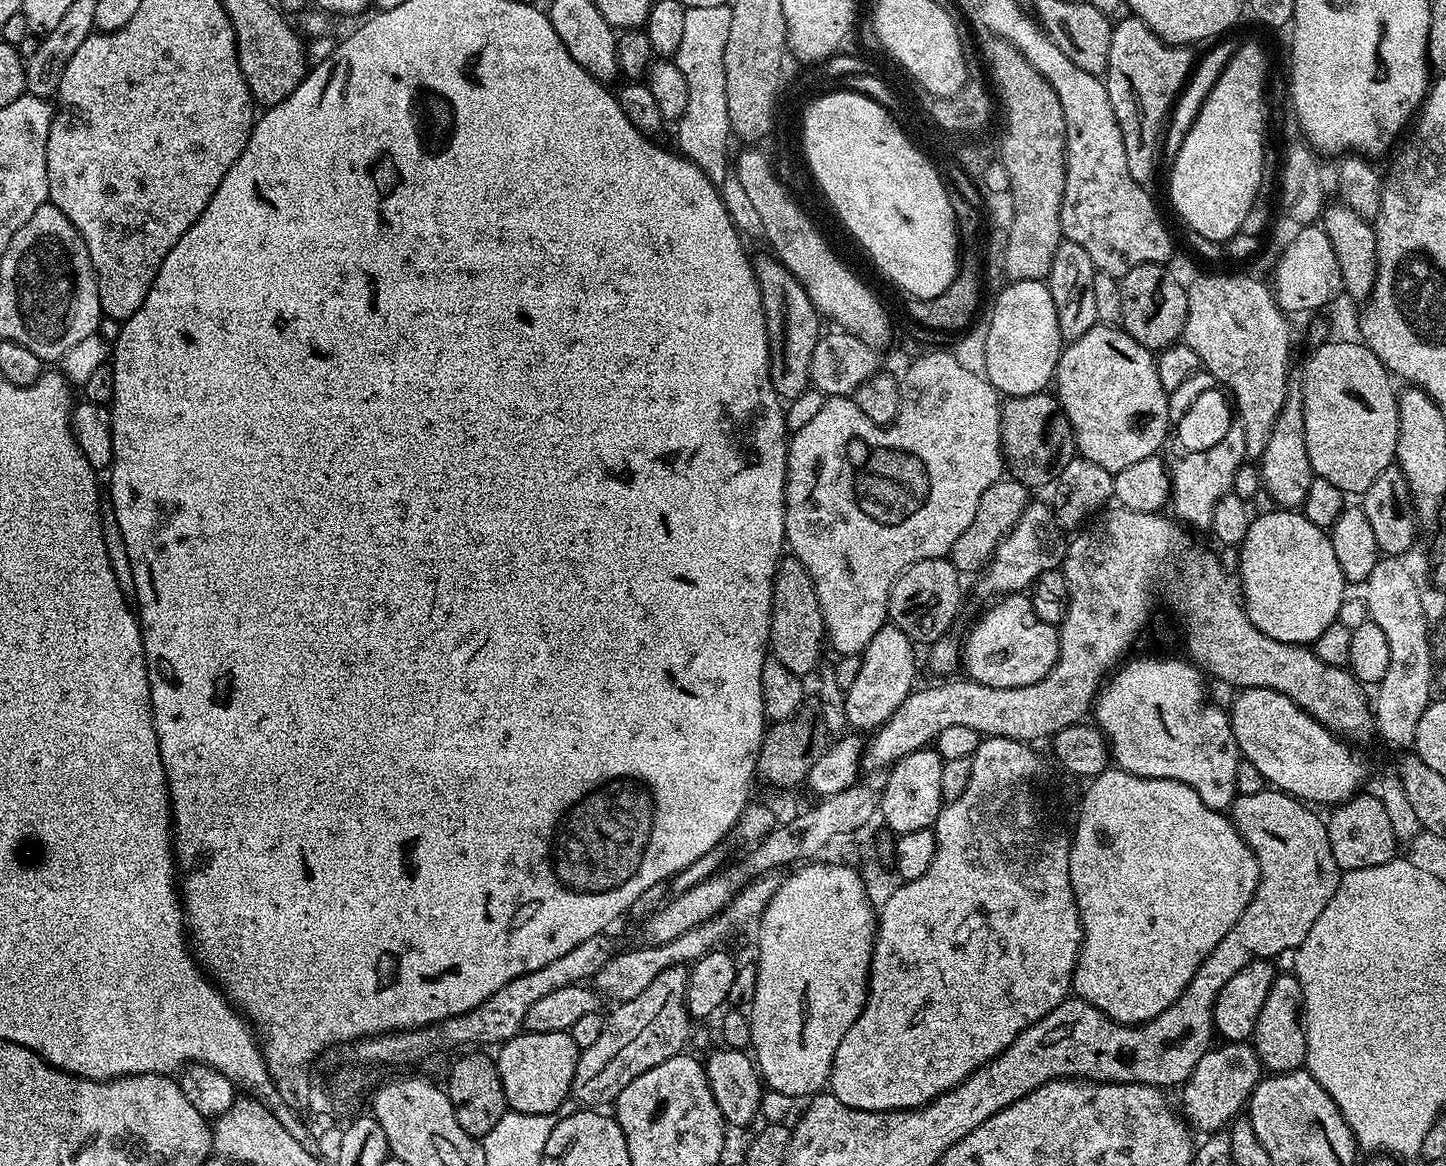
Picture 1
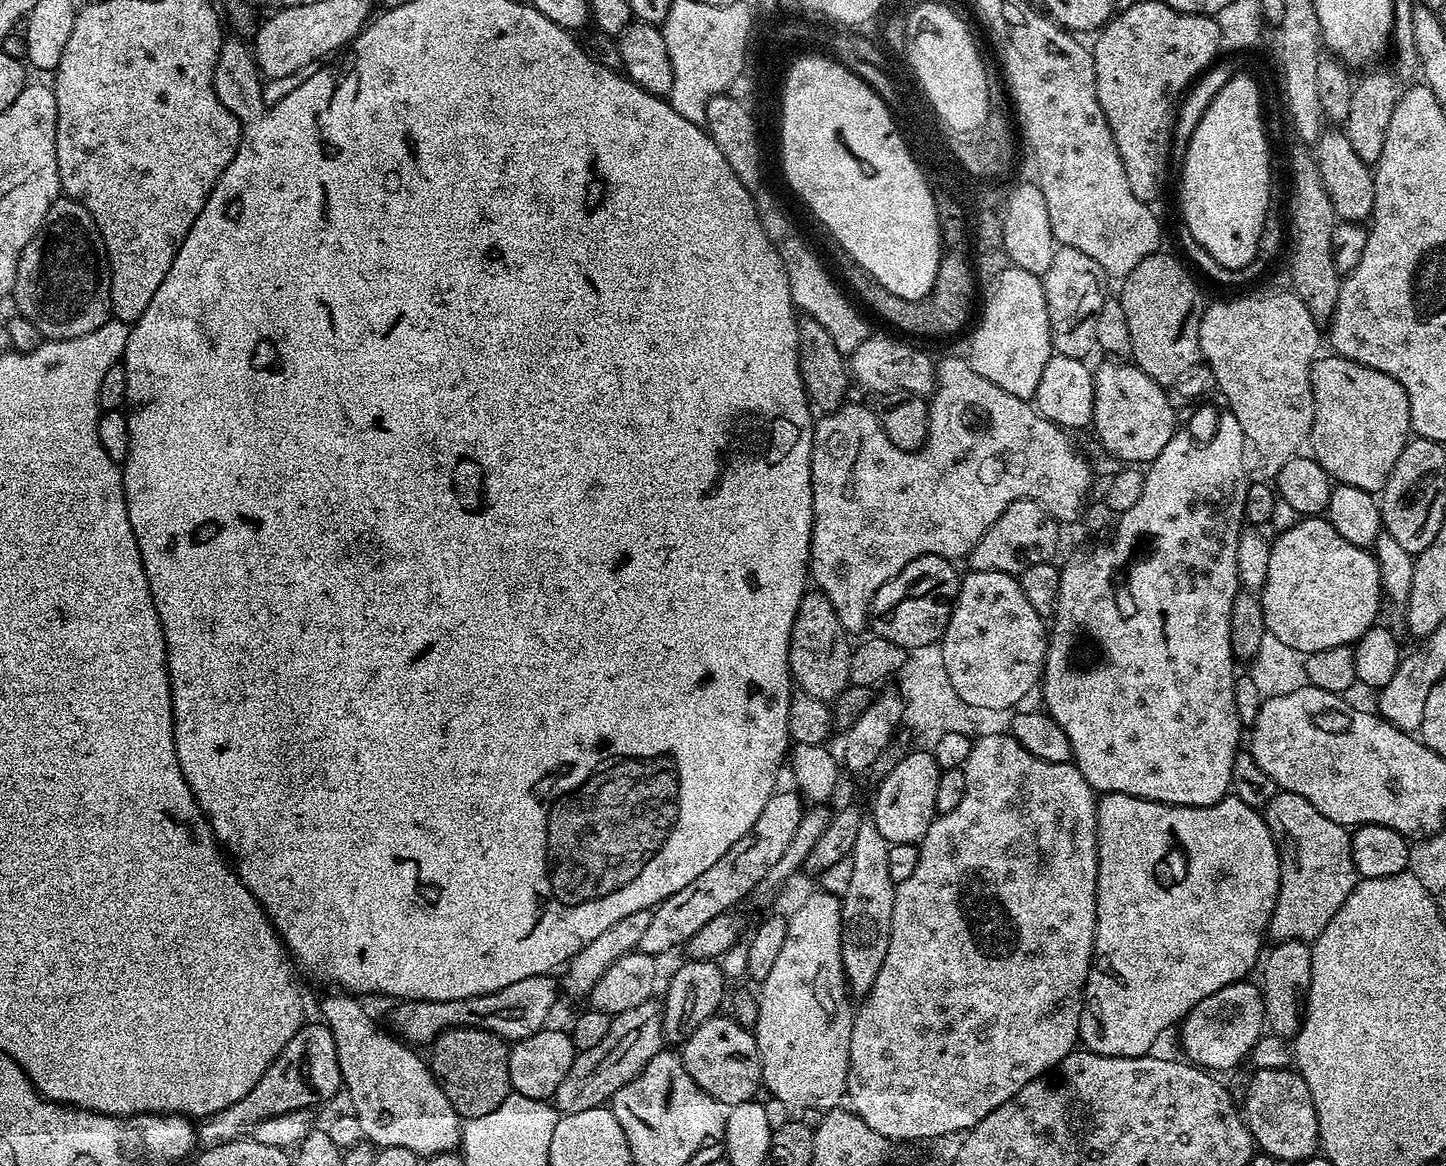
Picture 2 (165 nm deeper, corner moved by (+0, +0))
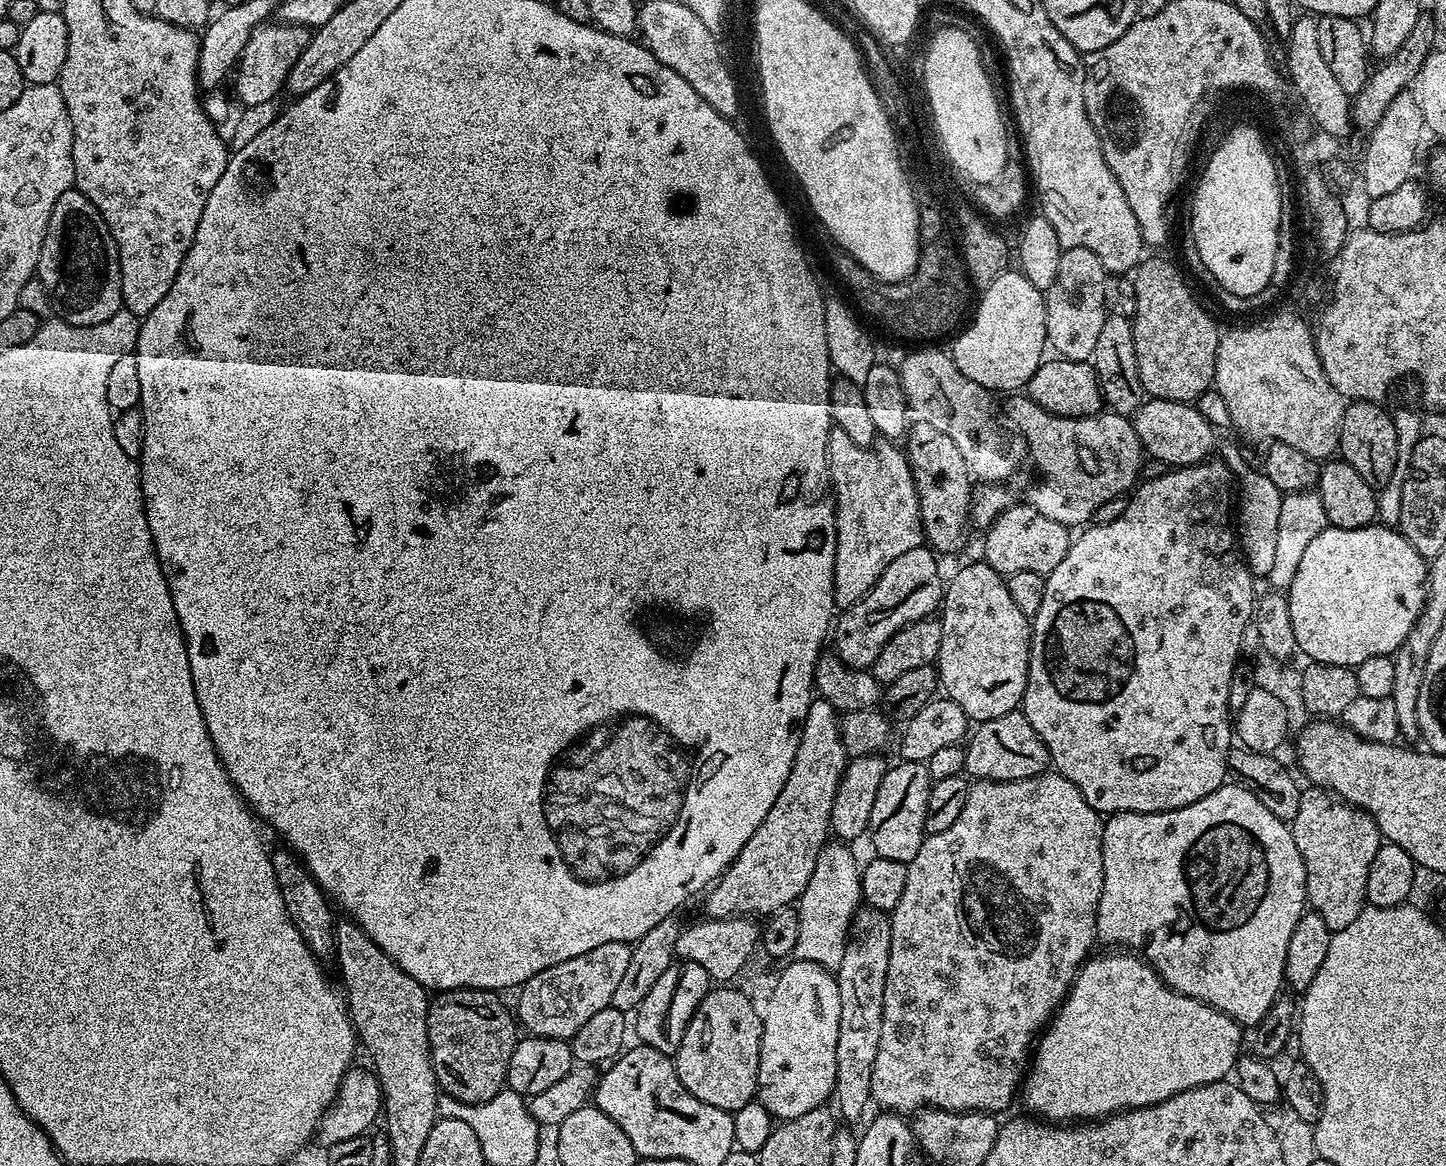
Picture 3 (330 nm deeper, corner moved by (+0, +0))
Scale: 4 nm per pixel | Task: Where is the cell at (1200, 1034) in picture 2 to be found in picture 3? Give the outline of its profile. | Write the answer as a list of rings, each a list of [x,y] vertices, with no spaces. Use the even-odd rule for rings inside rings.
[[[1124,950],[1109,952],[1112,952],[1109,956],[1093,955],[1080,965],[1080,971],[1076,973],[1076,980],[1069,988],[1068,996],[1056,1009],[1052,1019],[1048,1021],[1035,1041],[1028,1071],[1022,1081],[1022,1100],[1024,1096],[1025,1106],[1032,1111],[1029,1113],[1035,1114],[1045,1121],[1095,1122],[1104,1119],[1105,1116],[1114,1116],[1117,1112],[1123,1112],[1129,1108],[1145,1108],[1151,1104],[1157,1104],[1179,1092],[1185,1092],[1203,1084],[1213,1084],[1225,1079],[1235,1069],[1236,1062],[1242,1055],[1242,1049],[1240,1049],[1241,1025],[1231,1020],[1225,1012],[1220,1012],[1217,1008],[1212,1008],[1209,1004],[1201,1002],[1201,1000],[1178,994],[1170,985],[1164,983],[1164,979],[1141,957],[1129,954]],[[1047,1060],[1049,1064],[1048,1080],[1040,1080],[1040,1071],[1043,1070],[1044,1063]]]

